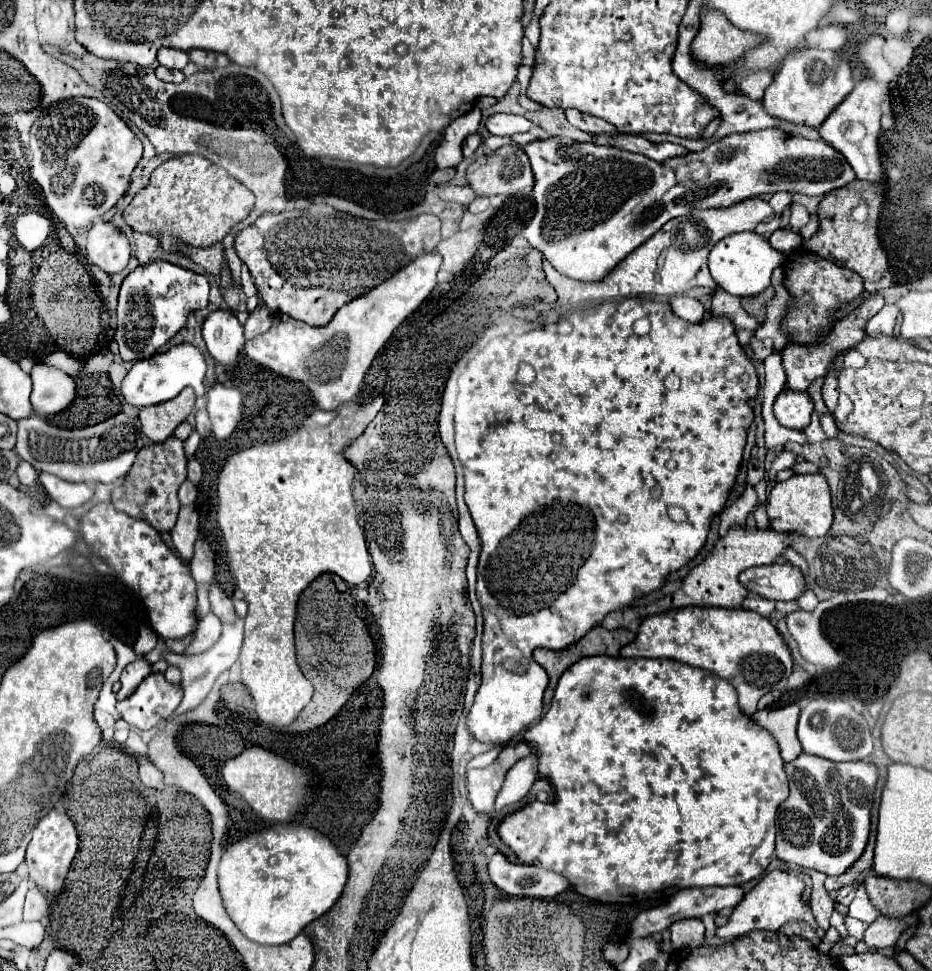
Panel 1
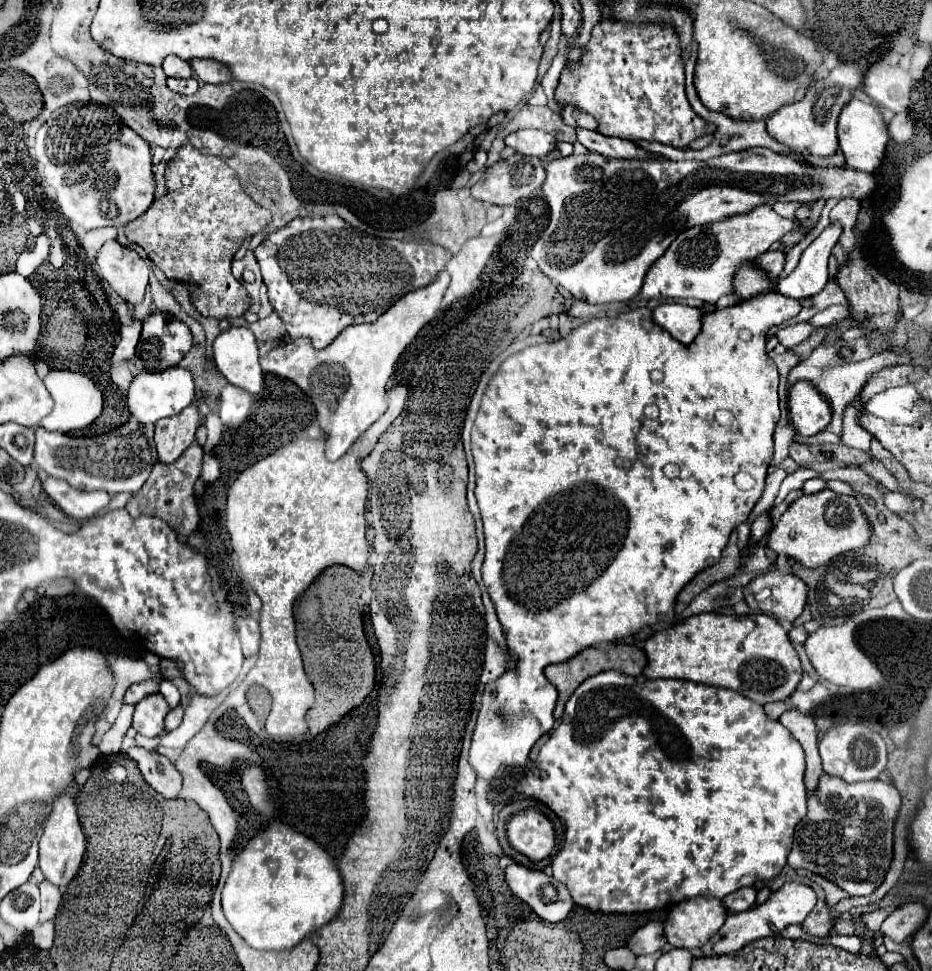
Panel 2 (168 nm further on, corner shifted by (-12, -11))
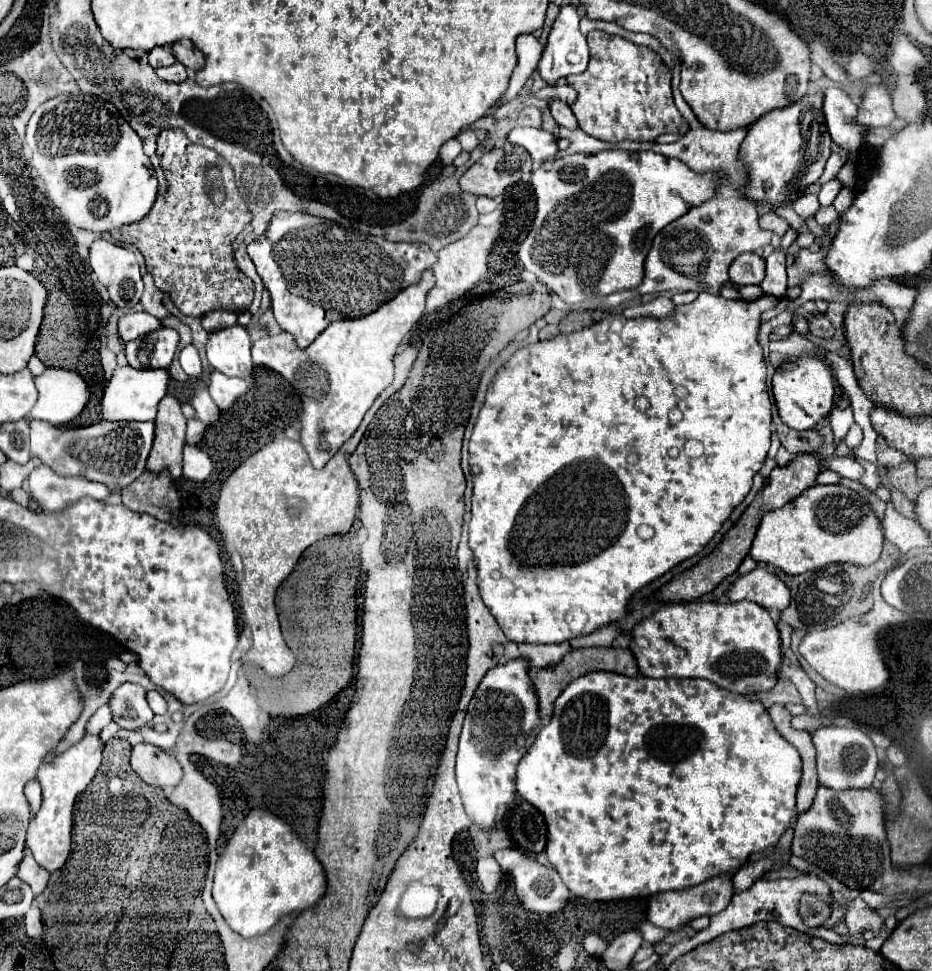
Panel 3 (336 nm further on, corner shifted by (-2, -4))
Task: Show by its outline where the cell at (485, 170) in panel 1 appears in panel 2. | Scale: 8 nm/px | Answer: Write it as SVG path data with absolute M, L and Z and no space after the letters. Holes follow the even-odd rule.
M513 155L509 159L497 161L495 165L491 165L483 177L471 187L471 195L479 201L491 203L491 205L513 205L521 199L533 197L535 191L543 185L545 181L545 169L539 157L527 157L527 155Z

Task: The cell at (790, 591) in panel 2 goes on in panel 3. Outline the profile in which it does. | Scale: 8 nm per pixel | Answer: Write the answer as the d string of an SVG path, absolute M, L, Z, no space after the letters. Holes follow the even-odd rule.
M757 566L753 572L739 576L725 592L725 596L731 602L739 600L751 600L759 606L767 608L771 618L777 620L779 612L783 612L789 606L789 588L771 574L765 566Z

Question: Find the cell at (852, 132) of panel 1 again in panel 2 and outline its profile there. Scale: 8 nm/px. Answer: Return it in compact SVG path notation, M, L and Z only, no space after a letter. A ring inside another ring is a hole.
M851 99L847 107L843 107L839 115L839 149L845 155L845 163L853 169L865 171L865 173L875 173L877 167L881 165L885 147L887 147L889 135L887 135L887 125L883 121L883 113L877 105L865 103L859 99Z

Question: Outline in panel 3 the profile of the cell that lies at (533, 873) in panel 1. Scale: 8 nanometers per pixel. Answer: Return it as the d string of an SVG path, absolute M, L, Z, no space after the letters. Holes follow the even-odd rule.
M505 848L505 850L499 850L495 852L495 860L499 862L499 866L509 872L515 880L515 888L517 888L517 894L523 902L523 906L527 910L533 910L533 912L545 912L545 914L551 914L551 912L557 912L561 910L567 900L569 900L569 888L563 884L561 876L557 874L555 868L549 868L549 866L543 866L539 864L537 860L521 854L517 848Z

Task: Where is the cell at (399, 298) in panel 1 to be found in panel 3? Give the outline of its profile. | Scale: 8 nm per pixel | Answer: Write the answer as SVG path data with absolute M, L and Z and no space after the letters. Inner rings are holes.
M425 270L421 276L421 282L415 286L405 288L403 292L399 292L393 300L389 300L387 304L383 304L379 310L363 316L363 318L355 318L355 320L337 320L333 324L329 324L329 328L323 330L321 336L317 336L317 340L307 346L305 350L301 350L293 336L287 332L281 332L277 336L267 336L261 338L252 345L251 355L253 362L259 366L267 366L275 372L279 372L299 394L303 403L303 412L301 412L301 444L307 450L313 468L323 468L323 464L329 462L329 458L333 456L333 452L337 452L347 440L349 436L353 436L357 422L363 420L365 412L371 408L371 404L375 402L375 398L391 384L393 380L393 356L397 346L401 344L403 336L417 324L417 320L421 318L423 310L425 310L425 296L429 294L429 290L435 286L435 276L431 270ZM373 358L373 366L369 366L369 370L359 372L359 360L361 364L365 364L363 360L371 360Z

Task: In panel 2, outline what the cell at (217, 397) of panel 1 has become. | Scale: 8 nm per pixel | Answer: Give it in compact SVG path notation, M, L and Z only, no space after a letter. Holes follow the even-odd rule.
M227 385L221 391L219 417L227 425L231 435L235 435L237 429L247 421L249 411L251 411L251 395L247 391L233 385Z

